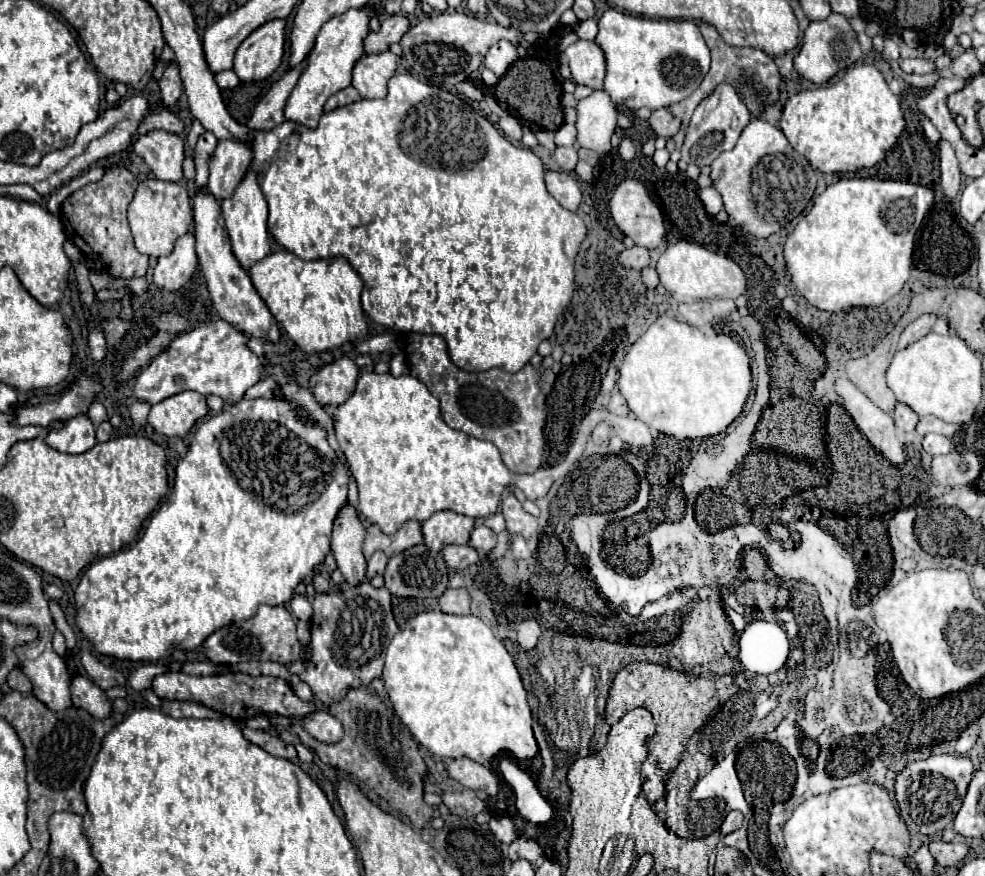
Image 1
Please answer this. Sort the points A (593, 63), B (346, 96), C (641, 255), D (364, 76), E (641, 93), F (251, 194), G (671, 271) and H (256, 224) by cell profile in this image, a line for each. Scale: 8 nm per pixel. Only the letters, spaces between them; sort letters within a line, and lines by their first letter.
A
B
C
D
E
F H
G

